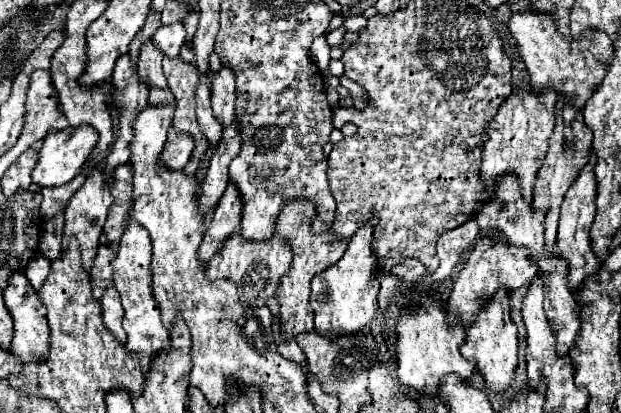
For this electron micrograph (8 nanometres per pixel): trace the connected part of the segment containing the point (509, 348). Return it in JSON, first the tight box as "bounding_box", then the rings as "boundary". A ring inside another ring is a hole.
{"bounding_box":[460,289,518,391],"boundary":[[[500,289],[484,309],[476,315],[476,321],[472,321],[472,329],[466,331],[464,345],[460,345],[460,353],[468,359],[476,361],[478,371],[484,375],[486,385],[492,391],[504,391],[512,381],[514,381],[514,369],[516,369],[516,353],[518,353],[518,335],[516,335],[516,325],[510,319],[510,297],[506,289]]]}

